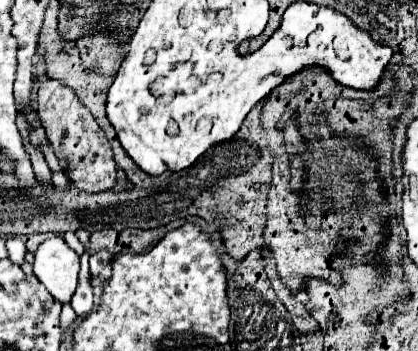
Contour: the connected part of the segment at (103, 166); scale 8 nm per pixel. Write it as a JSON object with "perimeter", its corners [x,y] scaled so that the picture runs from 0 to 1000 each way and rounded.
{"perimeter":[[[100,228],[91,251],[91,296],[86,296],[96,348],[110,370],[115,399],[129,416],[129,433],[144,456],[153,496],[172,513],[187,541],[211,553],[254,547],[278,530],[278,456],[268,439],[263,399],[230,353],[220,319],[196,296],[172,251],[163,251],[144,228]]]}

